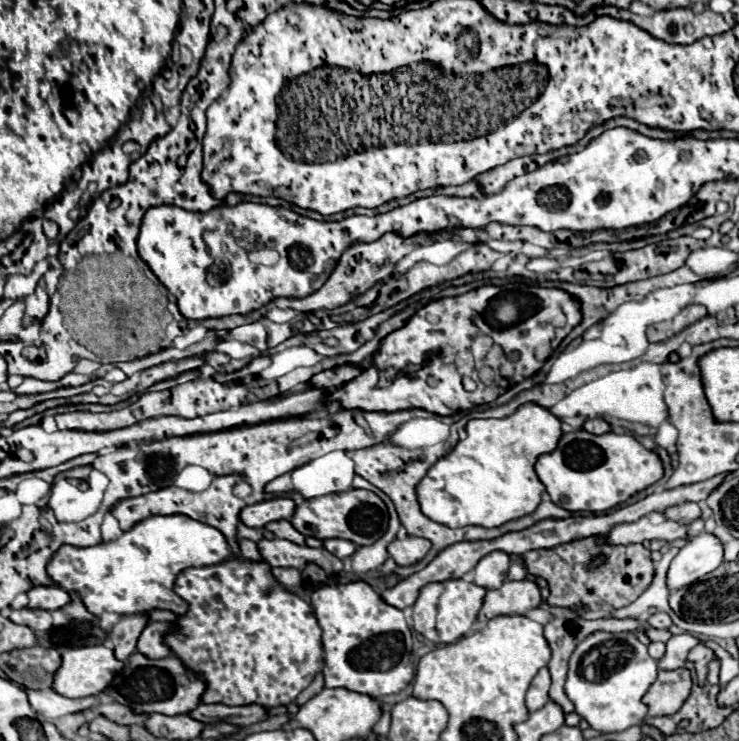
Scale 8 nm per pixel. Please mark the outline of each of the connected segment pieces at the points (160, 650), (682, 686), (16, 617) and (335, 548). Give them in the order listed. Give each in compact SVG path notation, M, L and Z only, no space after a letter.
M150 622L142 630L136 642L136 652L144 654L146 658L166 658L170 650L162 644L162 636L168 632L168 622Z
M686 668L660 670L642 702L648 706L648 716L670 716L678 712L692 688L692 678Z
M22 608L22 610L12 610L10 614L10 620L14 624L24 624L28 628L32 628L34 632L42 632L42 630L50 630L52 628L52 616L50 612L46 610L28 610L28 608Z
M326 540L324 548L338 558L346 558L346 556L352 556L356 552L356 546L348 540Z

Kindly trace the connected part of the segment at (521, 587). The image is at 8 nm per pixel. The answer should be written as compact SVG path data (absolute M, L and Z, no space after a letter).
M506 580L502 588L494 592L486 592L484 604L478 612L478 622L488 622L496 616L512 616L512 614L528 614L540 606L540 590L532 580L512 582Z

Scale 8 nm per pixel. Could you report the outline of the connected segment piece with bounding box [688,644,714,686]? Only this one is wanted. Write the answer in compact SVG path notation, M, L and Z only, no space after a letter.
M698 644L696 648L690 650L688 654L688 660L694 664L696 672L698 672L698 684L706 684L706 672L708 672L708 662L714 658L714 652L710 648L706 648L704 644Z

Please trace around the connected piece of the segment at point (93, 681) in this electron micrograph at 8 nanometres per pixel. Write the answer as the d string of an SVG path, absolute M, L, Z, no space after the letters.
M103 644L83 645L83 646L66 646L60 650L62 664L54 674L52 680L52 690L66 696L66 698L84 698L84 696L94 696L100 694L110 680L122 672L122 662L114 660L112 648Z

